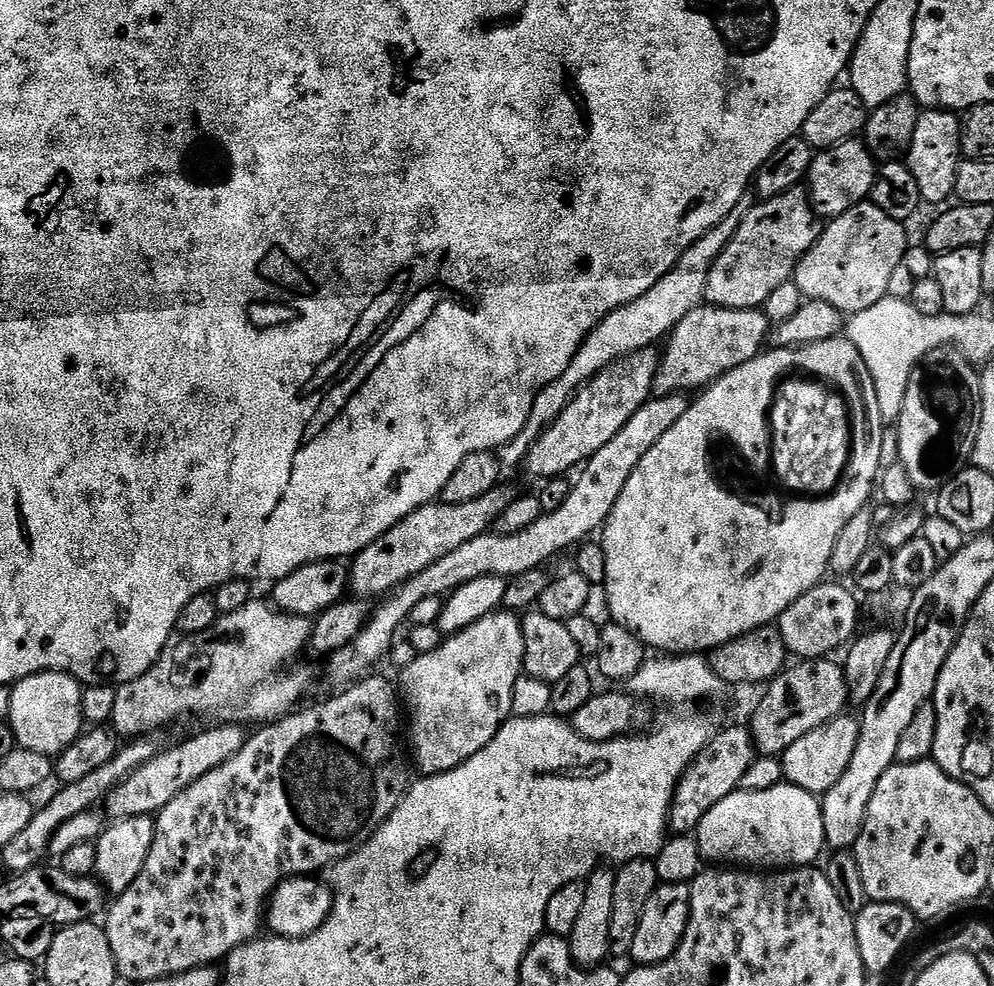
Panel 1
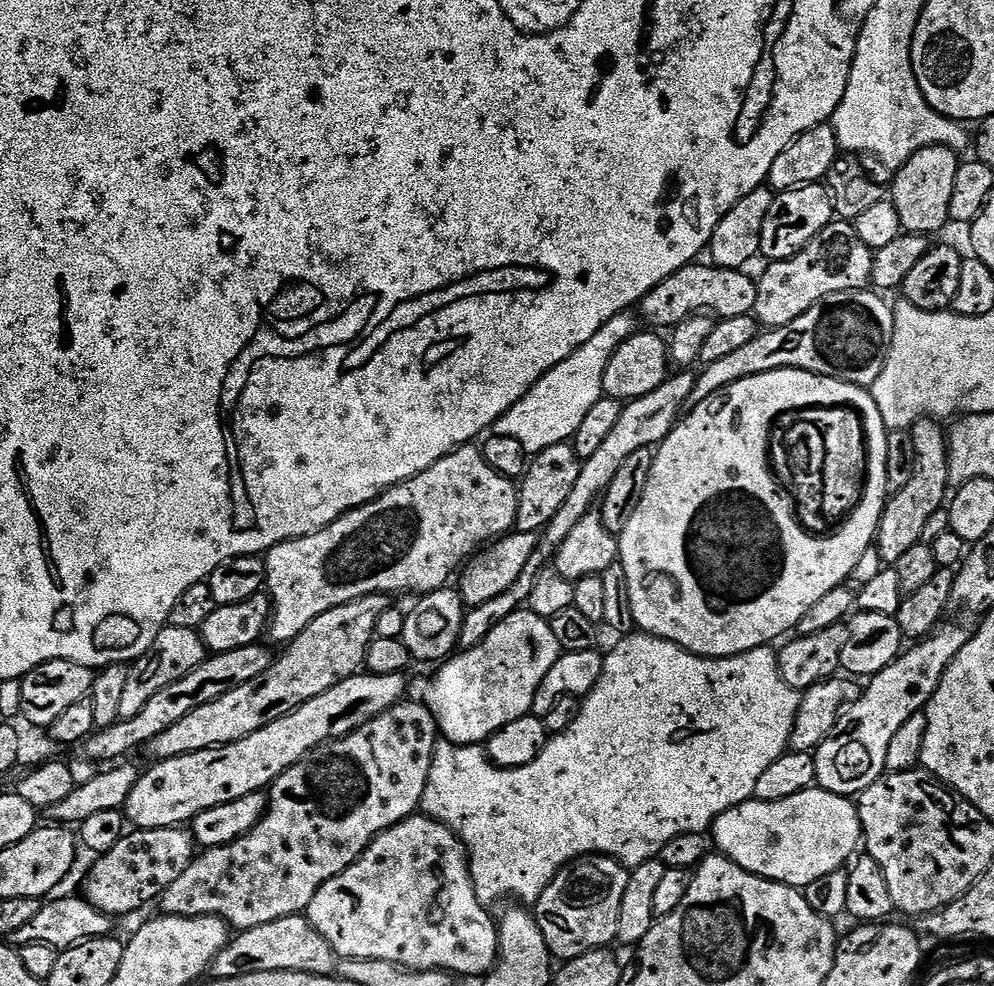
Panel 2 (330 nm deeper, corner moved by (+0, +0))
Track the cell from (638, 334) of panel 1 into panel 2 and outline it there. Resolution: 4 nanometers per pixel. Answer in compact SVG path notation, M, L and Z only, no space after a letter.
M631 311L618 314L584 343L554 370L548 371L509 411L493 424L493 435L518 439L529 455L552 445L567 443L577 432L579 423L586 418L587 411L604 396L604 375L610 358L638 330Z

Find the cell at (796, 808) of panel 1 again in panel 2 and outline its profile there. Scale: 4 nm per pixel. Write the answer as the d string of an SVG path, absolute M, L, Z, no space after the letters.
M813 786L802 790L802 794L794 794L778 802L753 798L745 804L734 806L713 822L710 840L719 855L742 866L742 870L803 890L806 886L826 878L826 874L841 871L857 855L862 844L860 810L849 797L830 794L825 788Z

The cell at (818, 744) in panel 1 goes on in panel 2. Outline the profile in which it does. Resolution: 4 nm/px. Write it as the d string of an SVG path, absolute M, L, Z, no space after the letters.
M948 624L901 651L896 661L867 681L860 697L849 704L834 730L815 750L816 784L830 794L859 797L886 772L886 750L895 732L916 712L925 711L930 698L942 682L942 674L954 662L958 650L966 646L970 628L964 624Z

